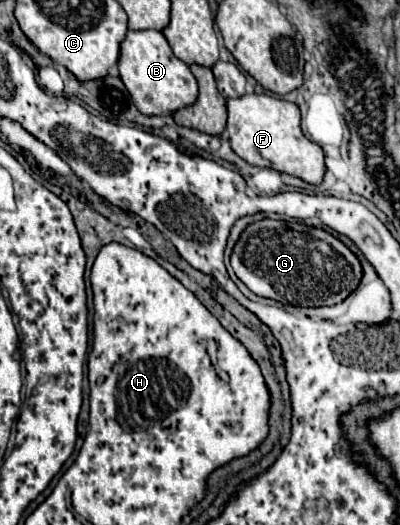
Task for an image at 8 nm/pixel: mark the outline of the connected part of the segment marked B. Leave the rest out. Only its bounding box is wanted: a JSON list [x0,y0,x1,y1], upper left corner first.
[120,31,198,115]

